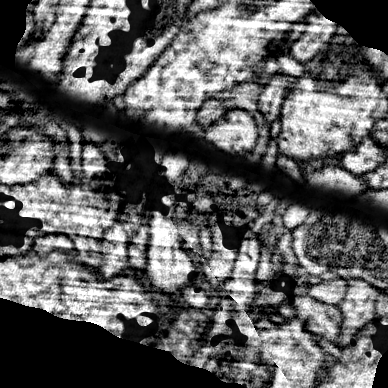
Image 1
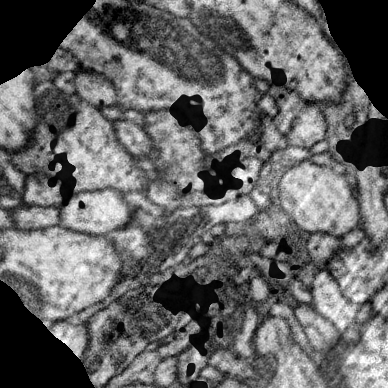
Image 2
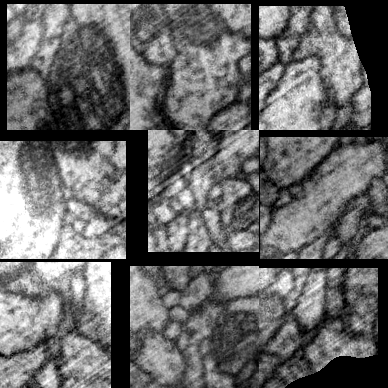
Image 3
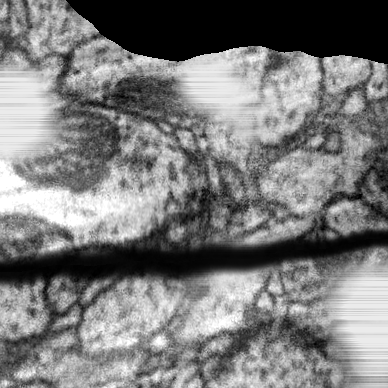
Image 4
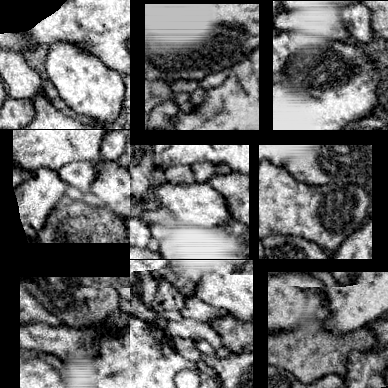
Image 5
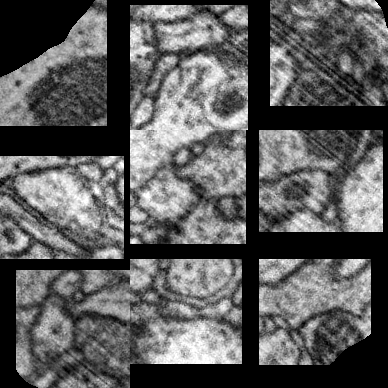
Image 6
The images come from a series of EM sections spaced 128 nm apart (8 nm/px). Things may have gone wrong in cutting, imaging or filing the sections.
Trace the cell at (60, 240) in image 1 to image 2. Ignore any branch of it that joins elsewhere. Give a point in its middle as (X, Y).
(328, 300)

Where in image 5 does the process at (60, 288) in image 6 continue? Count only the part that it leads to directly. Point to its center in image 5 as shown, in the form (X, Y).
(80, 175)

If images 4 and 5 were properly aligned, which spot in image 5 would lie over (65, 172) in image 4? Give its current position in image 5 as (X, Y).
(324, 92)

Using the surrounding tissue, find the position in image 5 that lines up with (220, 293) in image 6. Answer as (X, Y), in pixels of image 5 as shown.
(164, 299)

